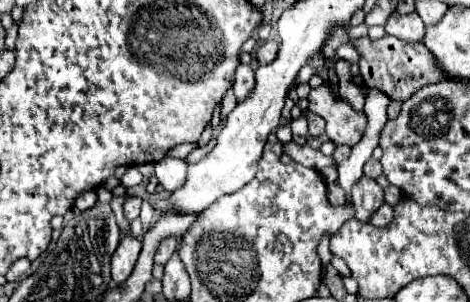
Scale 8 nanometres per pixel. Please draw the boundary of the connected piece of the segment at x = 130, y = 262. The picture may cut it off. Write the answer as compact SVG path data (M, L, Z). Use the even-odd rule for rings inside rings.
M131 235L121 237L121 243L111 257L111 275L113 275L113 281L117 285L121 285L131 275L131 271L137 263L139 251L141 251L141 241L139 239L135 239Z

